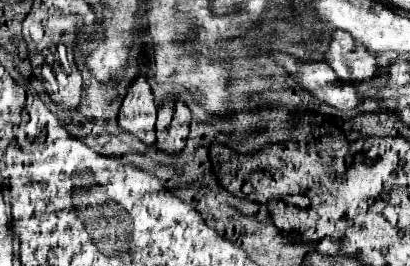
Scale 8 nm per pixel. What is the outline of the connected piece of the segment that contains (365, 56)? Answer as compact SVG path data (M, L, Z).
M334 31L326 61L342 81L366 81L378 75L376 57L346 31Z

